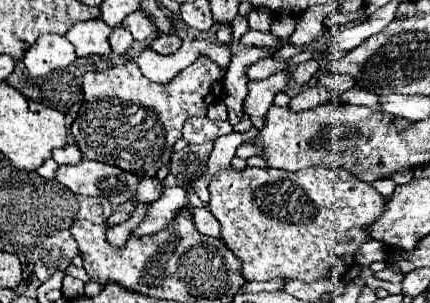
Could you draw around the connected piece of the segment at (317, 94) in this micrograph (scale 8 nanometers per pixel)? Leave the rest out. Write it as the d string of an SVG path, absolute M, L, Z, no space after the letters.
M310 87L310 89L298 93L292 99L290 105L288 105L288 109L294 111L294 113L298 113L298 111L304 111L304 109L312 109L312 107L318 107L322 103L328 103L332 99L334 99L334 95L328 89L324 89L324 87Z

